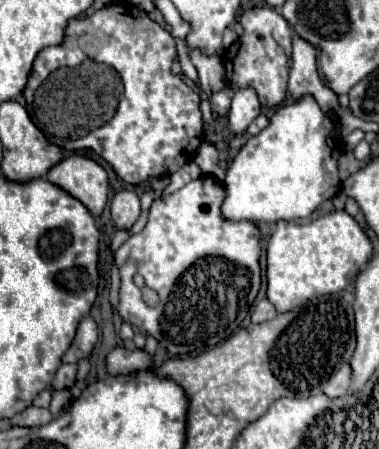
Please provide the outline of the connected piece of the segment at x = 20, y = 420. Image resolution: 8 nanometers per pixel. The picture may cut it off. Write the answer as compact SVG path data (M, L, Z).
M29 406L27 410L19 412L11 422L13 422L15 426L43 426L43 424L49 424L51 420L53 420L53 416L51 416L49 410Z

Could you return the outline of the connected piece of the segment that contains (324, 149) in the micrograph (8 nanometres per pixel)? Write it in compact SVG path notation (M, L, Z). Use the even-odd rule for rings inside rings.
M311 96L289 106L281 106L271 124L257 136L251 136L231 162L223 180L225 200L221 216L225 220L247 220L273 224L277 220L307 218L327 198L339 192L337 160L341 156L333 120L321 112ZM329 136L335 138L335 148L329 146Z

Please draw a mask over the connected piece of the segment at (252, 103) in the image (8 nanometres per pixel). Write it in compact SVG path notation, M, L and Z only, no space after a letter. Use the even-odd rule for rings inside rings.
M253 88L237 90L229 110L227 134L243 134L247 126L261 114L261 104Z

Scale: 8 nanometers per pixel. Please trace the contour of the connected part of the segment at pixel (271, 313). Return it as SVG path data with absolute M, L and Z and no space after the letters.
M261 300L261 302L253 308L251 322L253 322L253 324L261 324L261 322L267 322L267 320L273 320L275 316L277 316L275 306L273 306L269 300Z

